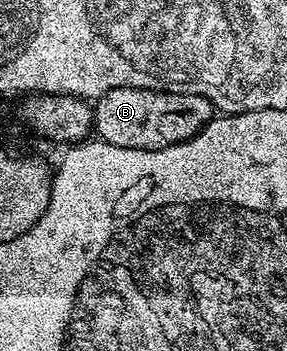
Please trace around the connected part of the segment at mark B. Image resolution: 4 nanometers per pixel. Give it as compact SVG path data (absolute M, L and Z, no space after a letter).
M119 88L97 96L92 110L95 135L110 146L134 150L162 150L196 136L213 119L212 103L198 94L155 92L145 88Z

